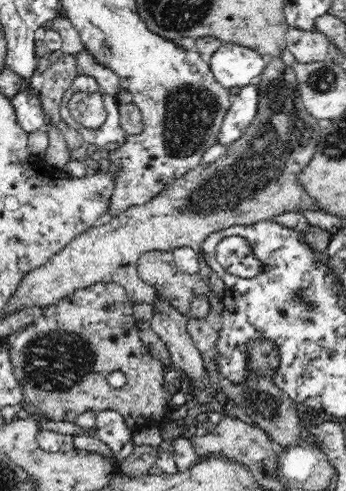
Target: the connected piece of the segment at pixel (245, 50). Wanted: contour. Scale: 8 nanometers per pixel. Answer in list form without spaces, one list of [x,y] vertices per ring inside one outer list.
[[[223,43],[208,62],[216,81],[228,90],[256,81],[266,67],[267,58],[246,46]]]

